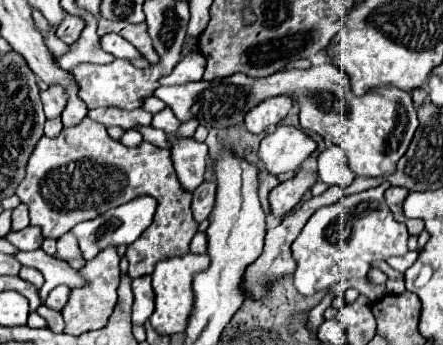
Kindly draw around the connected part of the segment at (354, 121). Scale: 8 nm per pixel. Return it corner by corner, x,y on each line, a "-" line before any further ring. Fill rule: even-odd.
326,63
310,69
276,71
262,79
252,79
248,75
236,73
226,79
214,79
214,81
202,79
174,87
158,87
154,91
154,97
170,105
174,115
182,123
190,119
198,119
198,123
208,129
212,127
226,129
232,125
242,125
244,115
252,107
276,95
288,95
294,101
298,101
302,113
300,115
302,127
322,135
330,143
340,145
356,175
386,177
392,171
396,171
396,163
406,153
412,135
418,127
418,117
410,93
396,89
394,85
386,85
386,87
370,89
362,97
356,97
350,91
348,77
334,63
-
336,105
348,107
348,111
340,113
336,111

